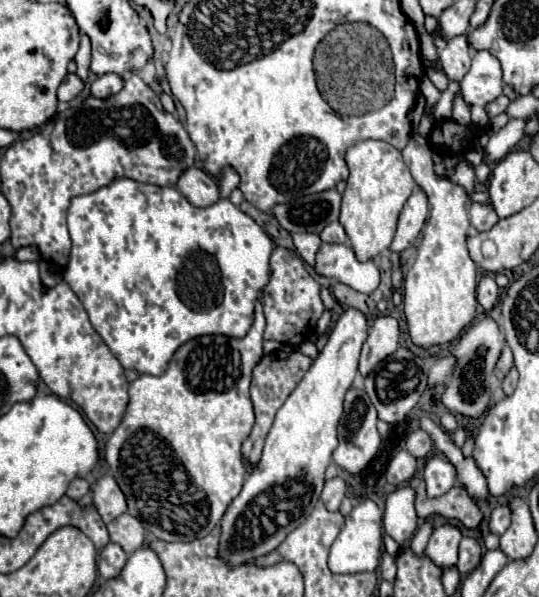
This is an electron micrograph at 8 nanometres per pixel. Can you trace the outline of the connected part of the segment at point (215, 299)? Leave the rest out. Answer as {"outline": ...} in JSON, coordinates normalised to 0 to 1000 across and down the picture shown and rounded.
{"outline":[[[217,298],[206,308],[184,315],[169,325],[139,328],[124,352],[124,380],[128,395],[135,402],[135,412],[132,412],[128,442],[117,456],[117,469],[132,479],[132,486],[143,492],[143,499],[154,506],[173,549],[195,570],[195,576],[206,583],[206,590],[221,600],[228,616],[254,620],[258,626],[295,630],[310,620],[317,596],[340,573],[377,563],[377,559],[417,559],[417,563],[447,566],[466,549],[469,513],[473,513],[477,492],[499,472],[499,429],[506,422],[506,405],[477,379],[477,372],[466,362],[447,355],[421,332],[410,332],[406,338],[399,338],[384,348],[365,348],[325,312],[288,312],[288,308],[269,308],[269,305],[254,305],[243,298]]]}

